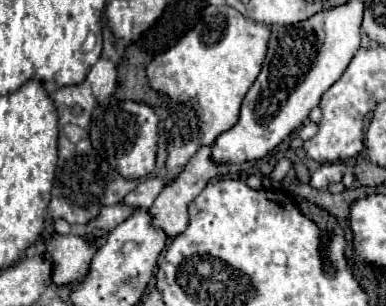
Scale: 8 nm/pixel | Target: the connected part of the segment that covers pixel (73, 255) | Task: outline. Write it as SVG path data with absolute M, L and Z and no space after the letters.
M53 234L53 238L45 242L45 254L47 254L47 258L53 264L51 282L53 284L79 282L79 278L83 278L83 274L87 274L87 266L91 262L95 250L97 250L97 244L95 242L87 242L83 236L75 236L75 234L59 236L59 234Z

